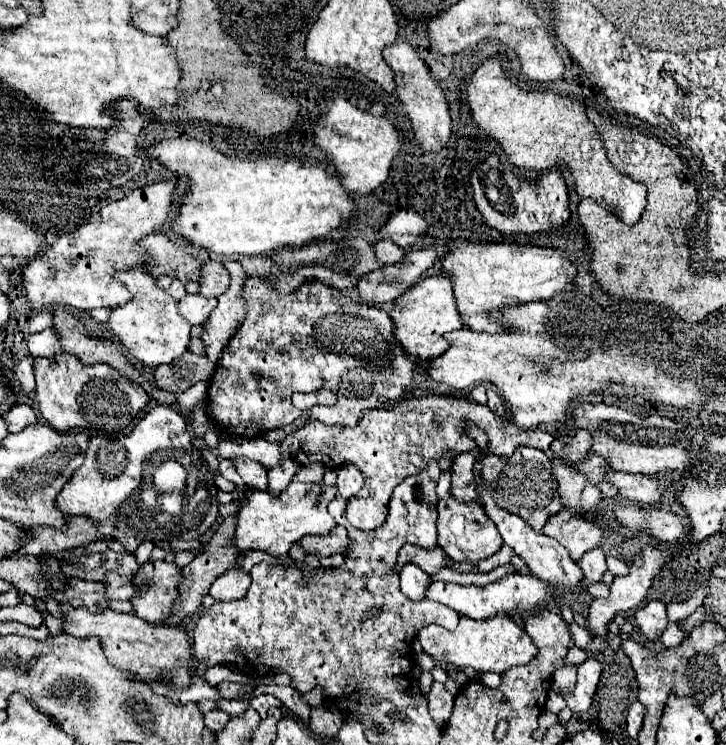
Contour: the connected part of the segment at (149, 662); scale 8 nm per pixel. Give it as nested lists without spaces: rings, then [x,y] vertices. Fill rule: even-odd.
[[[68,603],[62,605],[62,631],[76,637],[76,639],[90,639],[98,637],[104,649],[104,655],[110,665],[124,671],[128,677],[138,677],[138,681],[148,681],[164,675],[170,687],[186,687],[190,683],[190,669],[194,659],[190,655],[188,635],[178,627],[166,625],[152,625],[136,615],[114,613],[110,609],[102,613],[90,613],[84,607],[70,607]]]

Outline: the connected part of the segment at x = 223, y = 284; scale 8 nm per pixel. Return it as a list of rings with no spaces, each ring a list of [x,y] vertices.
[[[208,261],[200,269],[198,283],[200,283],[200,291],[198,293],[202,297],[218,297],[228,289],[230,277],[228,277],[228,271],[224,269],[222,263]]]

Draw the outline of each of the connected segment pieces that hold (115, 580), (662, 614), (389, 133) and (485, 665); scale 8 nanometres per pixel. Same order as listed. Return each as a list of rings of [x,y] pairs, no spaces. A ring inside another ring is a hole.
[[[108,573],[102,583],[106,585],[106,597],[108,599],[130,599],[132,593],[136,593],[136,587],[132,585],[132,579],[122,577],[118,573]]]
[[[650,601],[648,605],[644,605],[634,613],[634,619],[636,619],[636,625],[640,627],[640,633],[646,635],[650,641],[660,639],[662,631],[668,625],[666,607],[662,601]]]
[[[346,99],[332,101],[328,109],[318,117],[312,143],[330,155],[342,187],[348,193],[358,195],[368,195],[386,181],[392,159],[400,151],[400,139],[392,121],[360,111],[352,107]]]
[[[500,613],[492,619],[474,621],[470,617],[460,617],[456,631],[448,631],[440,625],[426,625],[418,631],[418,641],[422,643],[424,651],[434,657],[440,665],[454,663],[458,667],[474,667],[476,671],[494,671],[504,673],[510,667],[526,665],[536,653],[536,645],[524,629],[520,629],[506,613]]]

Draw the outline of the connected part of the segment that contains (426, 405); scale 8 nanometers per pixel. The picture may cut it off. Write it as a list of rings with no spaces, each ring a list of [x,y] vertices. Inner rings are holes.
[[[422,395],[408,397],[392,407],[370,409],[354,427],[324,425],[310,419],[304,427],[296,429],[280,441],[284,459],[294,459],[300,465],[320,463],[328,469],[338,465],[354,465],[364,475],[362,489],[346,503],[348,521],[360,531],[374,531],[386,523],[388,503],[396,485],[408,475],[416,475],[428,467],[428,461],[440,459],[446,451],[466,453],[476,451],[476,441],[464,433],[464,425],[472,423],[488,435],[488,453],[512,455],[518,447],[534,447],[546,451],[554,437],[542,429],[520,429],[508,419],[500,419],[486,405],[472,403],[448,395]],[[314,457],[314,459],[312,459]],[[336,465],[336,467],[334,467]]]

